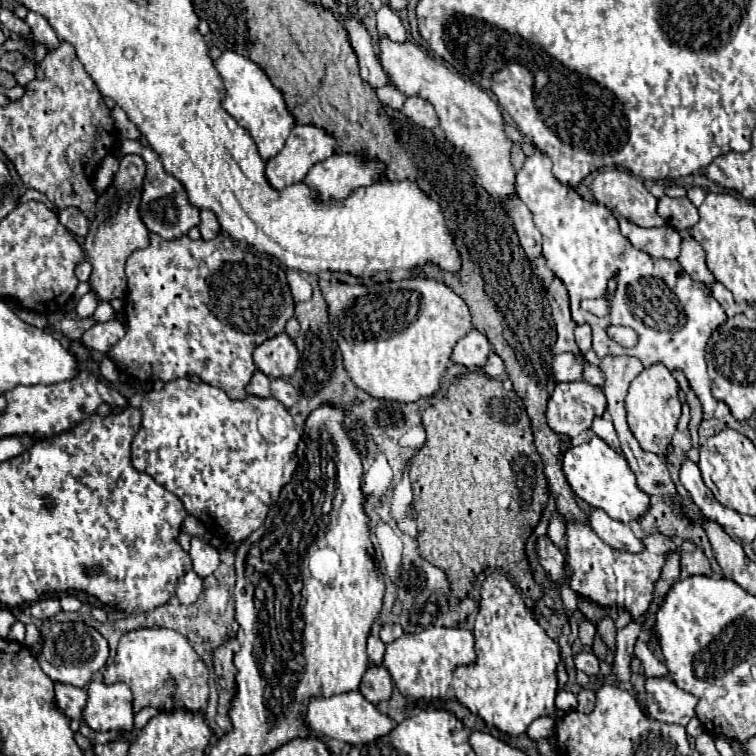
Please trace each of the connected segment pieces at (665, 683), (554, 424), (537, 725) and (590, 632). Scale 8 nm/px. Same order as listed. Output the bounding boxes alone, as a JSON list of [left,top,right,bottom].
[[645,678,699,726],[547,380,607,438],[527,716,555,742],[579,620,595,648]]

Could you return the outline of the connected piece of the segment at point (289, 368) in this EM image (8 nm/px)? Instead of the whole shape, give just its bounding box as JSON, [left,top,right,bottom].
[253,332,299,378]

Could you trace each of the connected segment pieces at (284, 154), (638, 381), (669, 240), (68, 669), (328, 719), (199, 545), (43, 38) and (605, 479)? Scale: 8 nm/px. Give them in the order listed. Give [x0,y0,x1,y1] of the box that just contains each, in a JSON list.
[[267,124,337,190],[625,362,681,458],[619,218,681,260],[37,622,109,688],[305,692,393,746],[191,538,219,578],[25,12,59,50],[563,436,649,520]]

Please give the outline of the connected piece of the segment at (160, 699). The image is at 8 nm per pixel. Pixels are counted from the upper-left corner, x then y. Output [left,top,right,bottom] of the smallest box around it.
[105,628,209,712]

